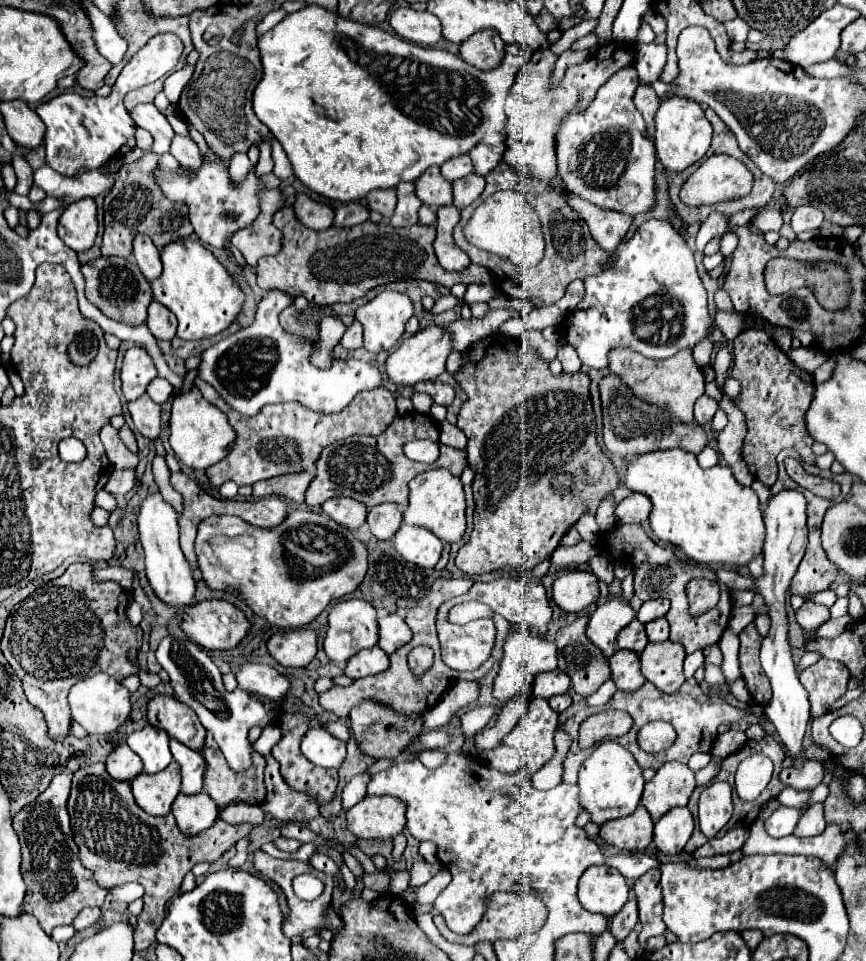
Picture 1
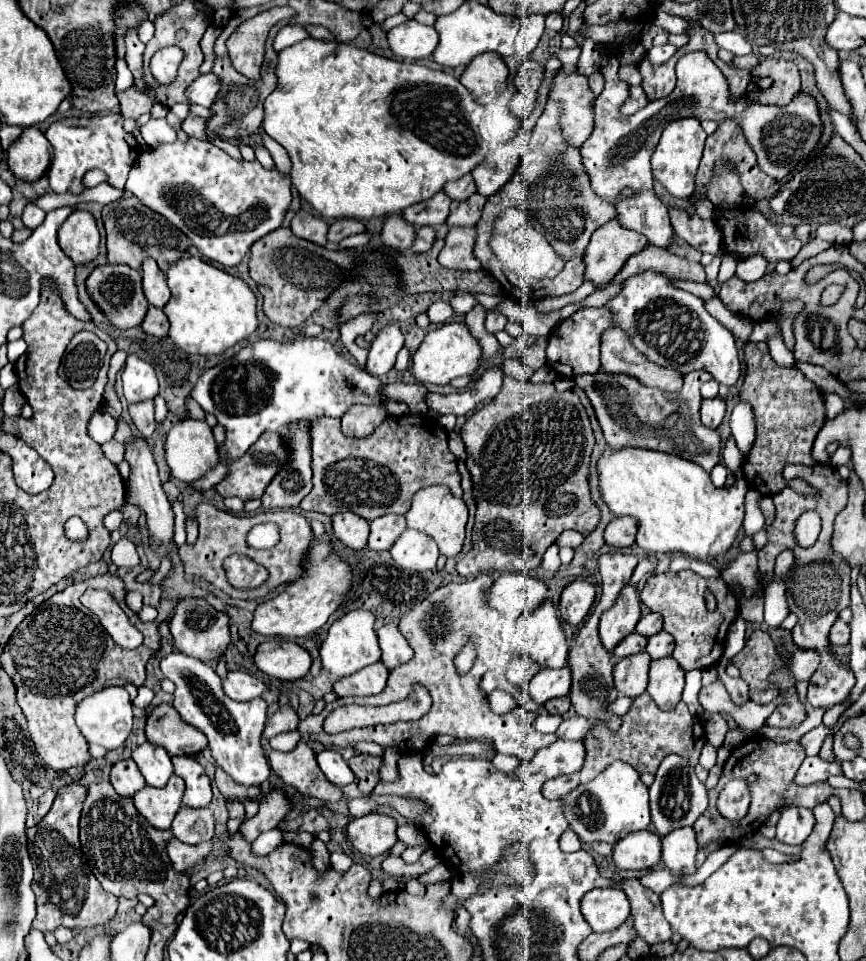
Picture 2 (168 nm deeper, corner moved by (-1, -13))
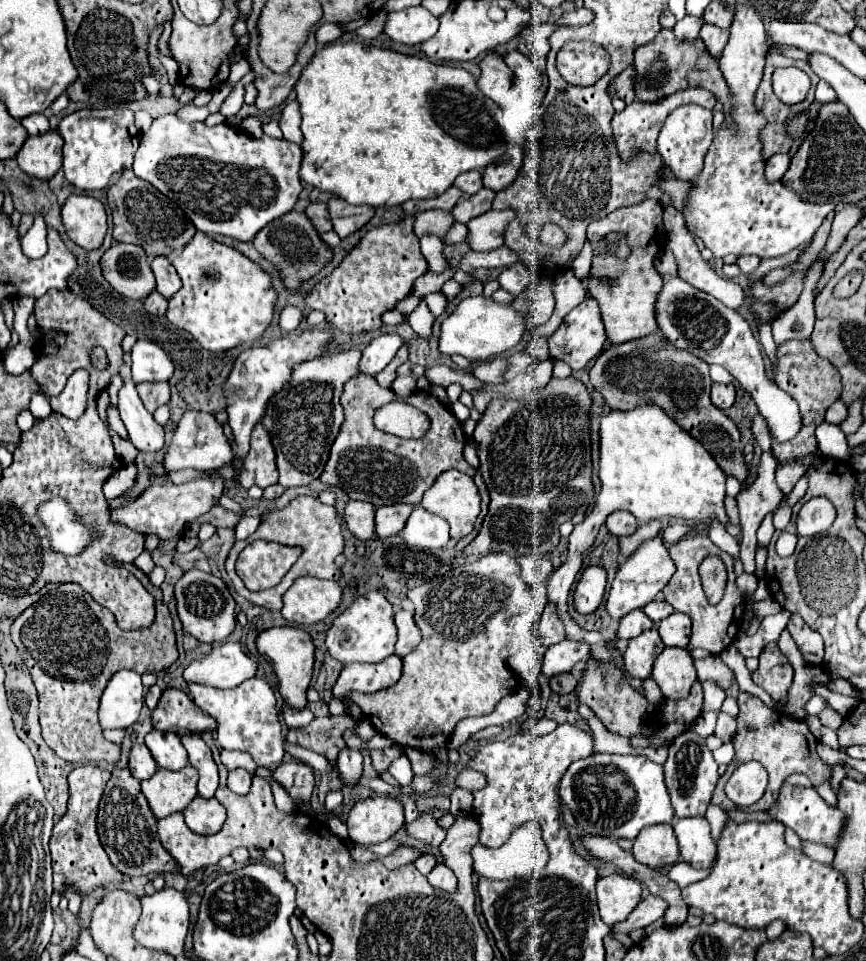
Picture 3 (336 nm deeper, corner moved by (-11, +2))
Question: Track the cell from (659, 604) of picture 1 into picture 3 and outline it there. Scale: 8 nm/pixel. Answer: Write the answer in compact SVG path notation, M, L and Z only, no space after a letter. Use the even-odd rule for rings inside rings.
M652 601L652 603L648 603L648 605L644 607L644 613L646 613L654 623L660 623L664 617L672 615L674 609L672 609L672 605L668 605L666 601Z

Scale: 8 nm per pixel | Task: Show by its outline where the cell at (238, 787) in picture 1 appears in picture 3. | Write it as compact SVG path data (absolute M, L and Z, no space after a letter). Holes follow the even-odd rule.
M222 751L220 753L220 759L224 763L224 767L228 771L232 769L246 769L248 773L254 773L256 771L256 763L252 761L252 757L248 757L248 753L242 753L242 751Z

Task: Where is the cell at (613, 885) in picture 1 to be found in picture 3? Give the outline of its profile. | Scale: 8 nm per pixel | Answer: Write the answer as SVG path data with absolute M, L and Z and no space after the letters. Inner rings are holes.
M612 873L608 877L598 879L596 893L598 893L600 917L608 927L612 927L616 921L624 921L628 913L638 905L642 887L632 877Z

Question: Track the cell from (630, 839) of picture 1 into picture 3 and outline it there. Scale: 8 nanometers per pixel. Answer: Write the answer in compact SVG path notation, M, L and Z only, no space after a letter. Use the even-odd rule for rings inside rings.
M648 825L634 839L632 853L636 861L654 869L678 861L678 841L672 825Z

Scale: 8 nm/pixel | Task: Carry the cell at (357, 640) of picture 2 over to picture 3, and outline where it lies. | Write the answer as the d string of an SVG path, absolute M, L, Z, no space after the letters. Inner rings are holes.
M370 591L362 597L358 597L344 613L340 613L332 627L328 629L326 635L326 647L328 653L342 661L344 665L348 663L378 663L386 659L388 655L394 653L394 643L396 643L396 627L394 627L394 611L388 599L380 591Z

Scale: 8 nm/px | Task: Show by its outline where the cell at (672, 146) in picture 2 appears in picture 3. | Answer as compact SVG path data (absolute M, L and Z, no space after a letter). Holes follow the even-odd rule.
M682 105L674 109L658 137L658 153L664 159L664 163L672 169L676 179L692 181L700 175L704 167L704 155L708 153L712 145L712 111L700 107L700 105Z

